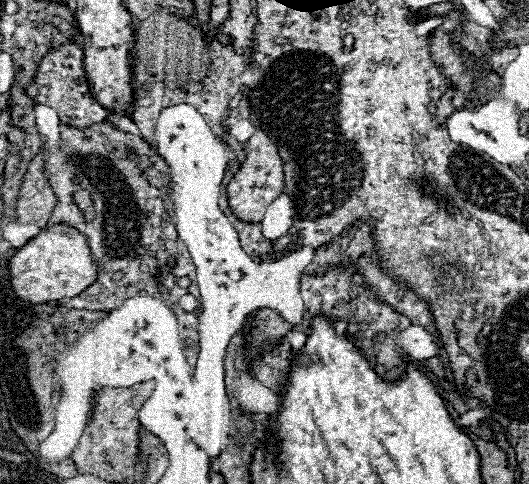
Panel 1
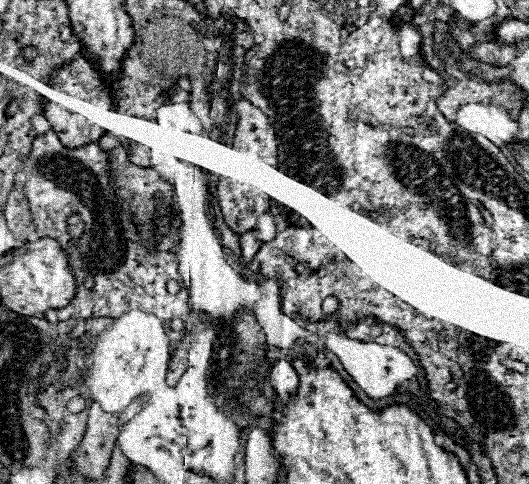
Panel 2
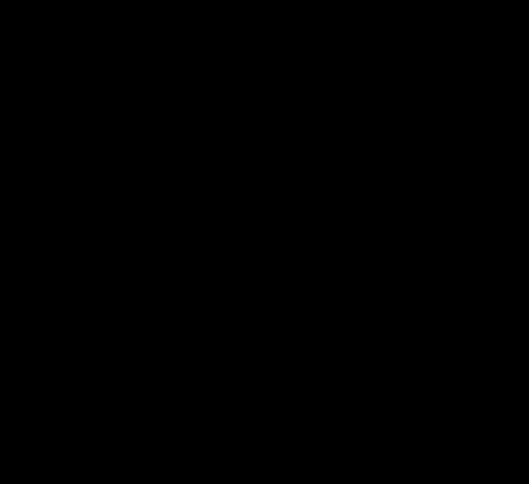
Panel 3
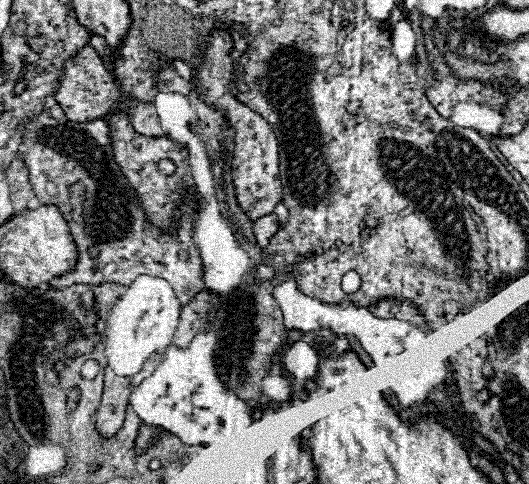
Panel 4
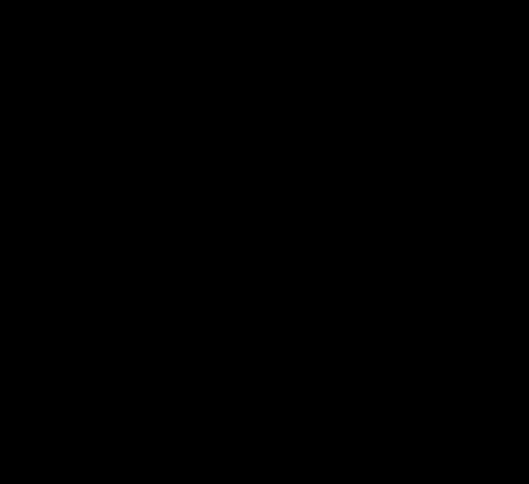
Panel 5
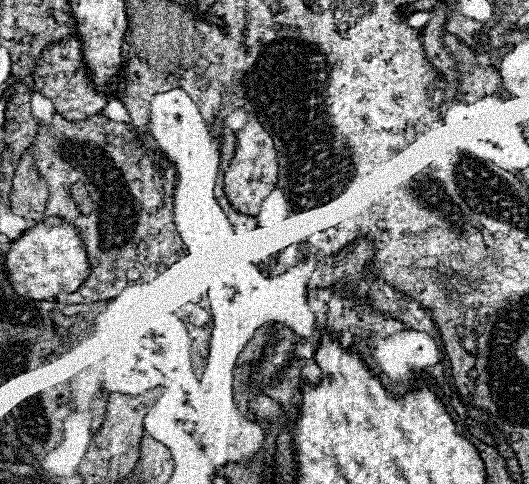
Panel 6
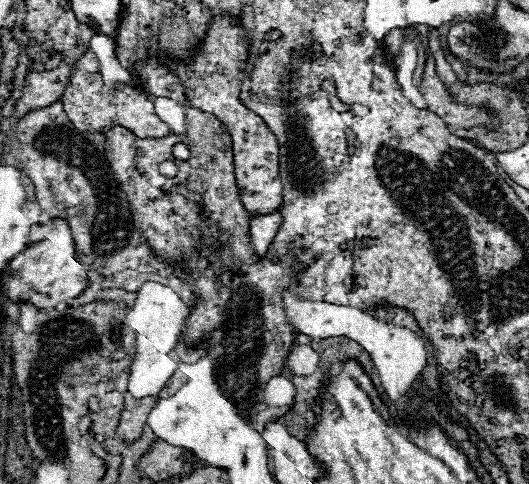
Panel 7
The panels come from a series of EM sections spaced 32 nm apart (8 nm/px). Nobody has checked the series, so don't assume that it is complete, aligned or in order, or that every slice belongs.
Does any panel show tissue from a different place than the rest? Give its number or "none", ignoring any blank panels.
none

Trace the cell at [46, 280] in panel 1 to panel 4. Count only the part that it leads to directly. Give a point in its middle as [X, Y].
[37, 245]

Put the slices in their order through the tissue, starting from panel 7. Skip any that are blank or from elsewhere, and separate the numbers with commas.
7, 4, 2, 6, 1

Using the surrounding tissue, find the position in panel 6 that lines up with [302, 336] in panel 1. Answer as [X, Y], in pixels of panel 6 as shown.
[309, 347]

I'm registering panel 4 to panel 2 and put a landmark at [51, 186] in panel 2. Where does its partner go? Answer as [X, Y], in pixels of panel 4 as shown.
[53, 155]

